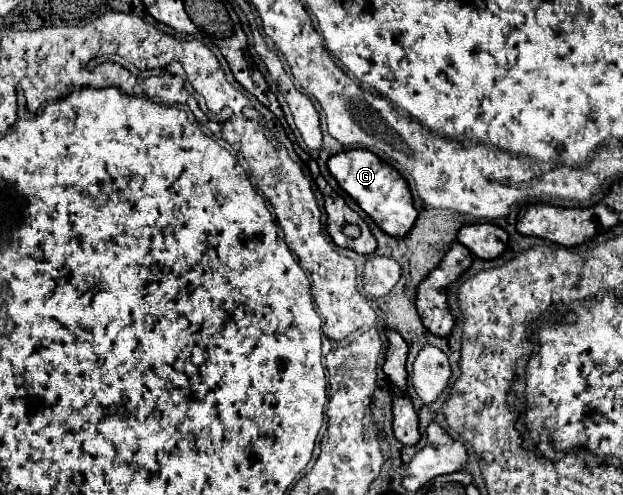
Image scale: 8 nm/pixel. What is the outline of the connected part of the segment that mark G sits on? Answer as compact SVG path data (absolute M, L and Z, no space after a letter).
M350 149L350 151L336 153L328 159L328 169L332 177L340 183L340 187L360 205L364 213L368 213L374 219L374 223L382 231L386 231L388 235L404 237L412 229L418 213L412 205L412 195L406 179L394 167L378 159L372 151Z

